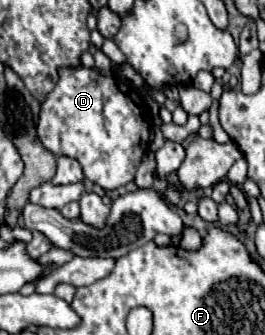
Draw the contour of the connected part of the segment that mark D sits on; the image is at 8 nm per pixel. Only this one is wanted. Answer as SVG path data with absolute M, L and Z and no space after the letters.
M85 66L61 68L57 86L41 104L37 134L39 134L41 144L49 152L77 158L83 166L87 180L99 184L105 190L115 190L135 178L137 166L149 148L149 144L147 144L151 138L149 112L145 114L141 98L135 98L135 100L129 98L129 86L119 82L117 78L107 78L99 70L95 70L95 68L89 70Z

